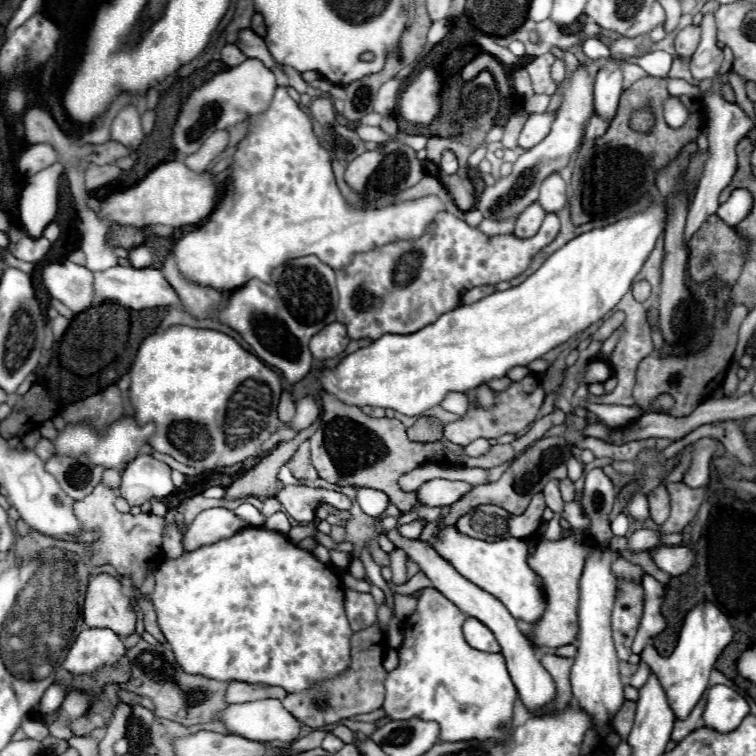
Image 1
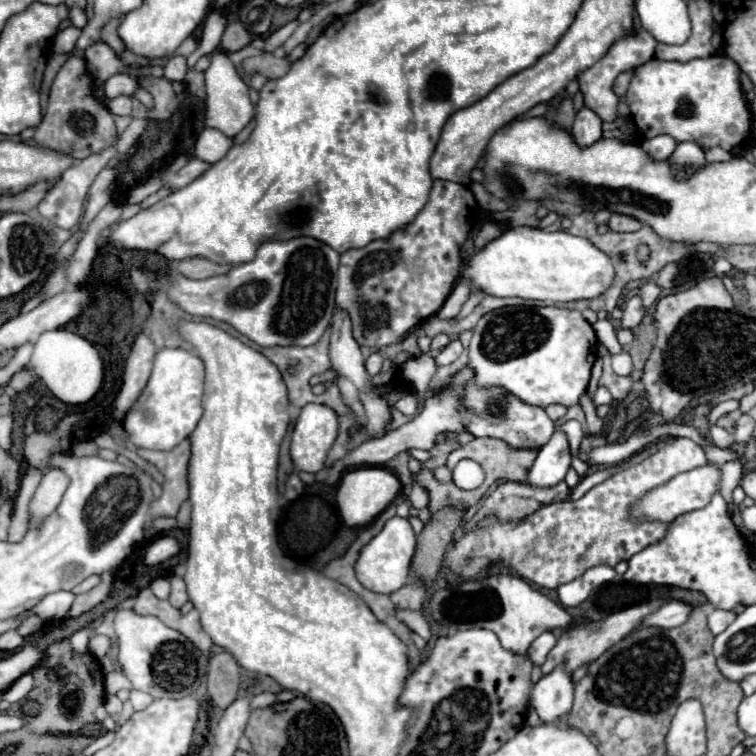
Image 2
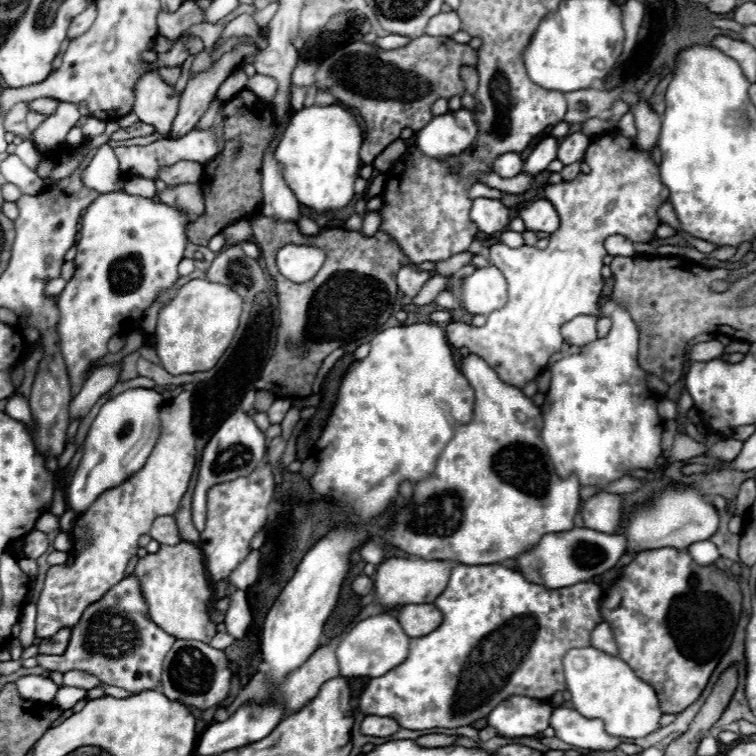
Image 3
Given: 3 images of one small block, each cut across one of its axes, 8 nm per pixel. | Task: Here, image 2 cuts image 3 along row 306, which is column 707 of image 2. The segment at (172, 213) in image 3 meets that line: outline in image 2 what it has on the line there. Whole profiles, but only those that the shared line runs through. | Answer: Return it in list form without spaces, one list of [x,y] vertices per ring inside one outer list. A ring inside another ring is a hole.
[[[726,54],[684,64],[650,58],[634,70],[626,104],[644,138],[668,134],[678,142],[696,140],[702,148],[718,144],[724,150],[732,150],[746,142],[750,134],[750,110],[740,86],[740,66]]]

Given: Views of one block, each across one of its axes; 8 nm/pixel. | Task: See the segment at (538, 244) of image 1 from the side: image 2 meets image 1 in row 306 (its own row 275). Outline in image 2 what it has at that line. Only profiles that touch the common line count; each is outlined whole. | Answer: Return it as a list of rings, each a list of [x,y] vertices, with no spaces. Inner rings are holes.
[[[434,180],[428,204],[410,224],[386,240],[374,240],[366,248],[340,254],[336,306],[350,312],[354,338],[360,346],[394,344],[442,308],[452,292],[452,280],[458,278],[460,244],[468,234],[468,206],[474,204],[476,200],[466,186]]]

